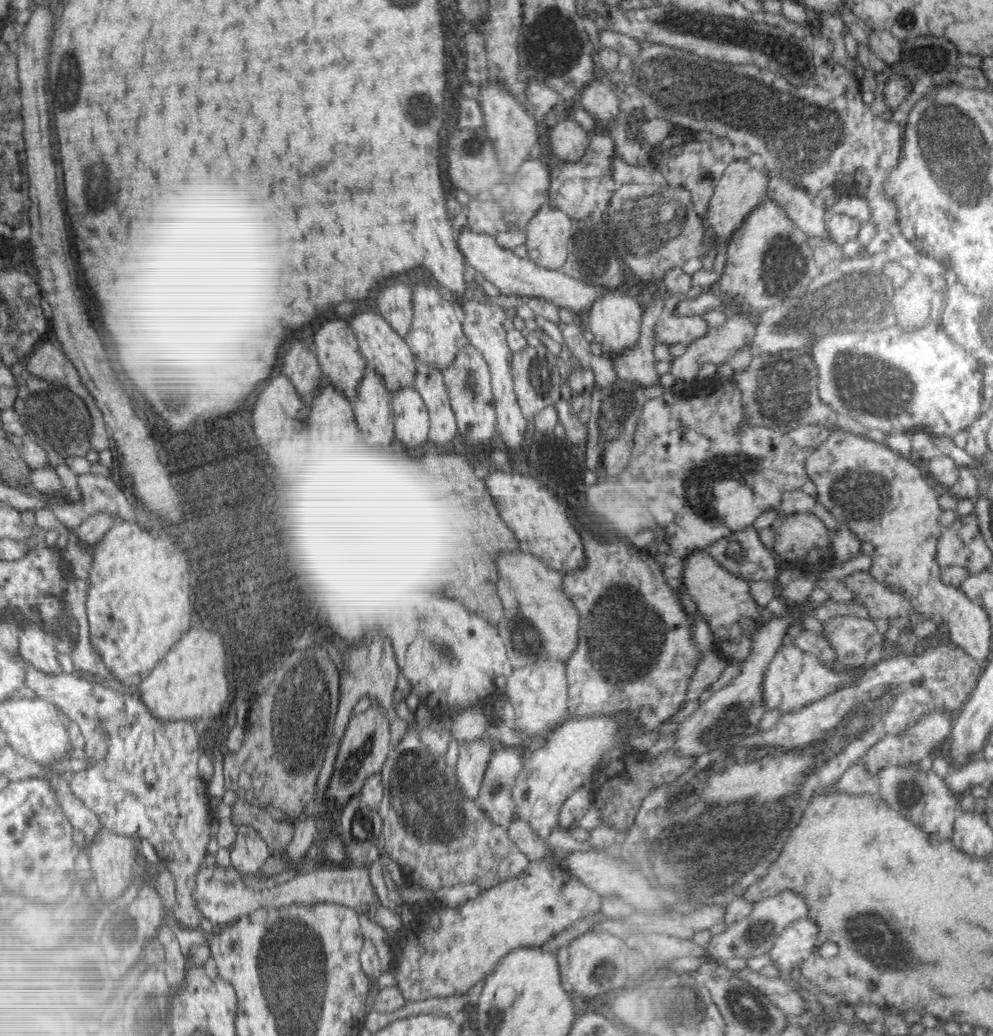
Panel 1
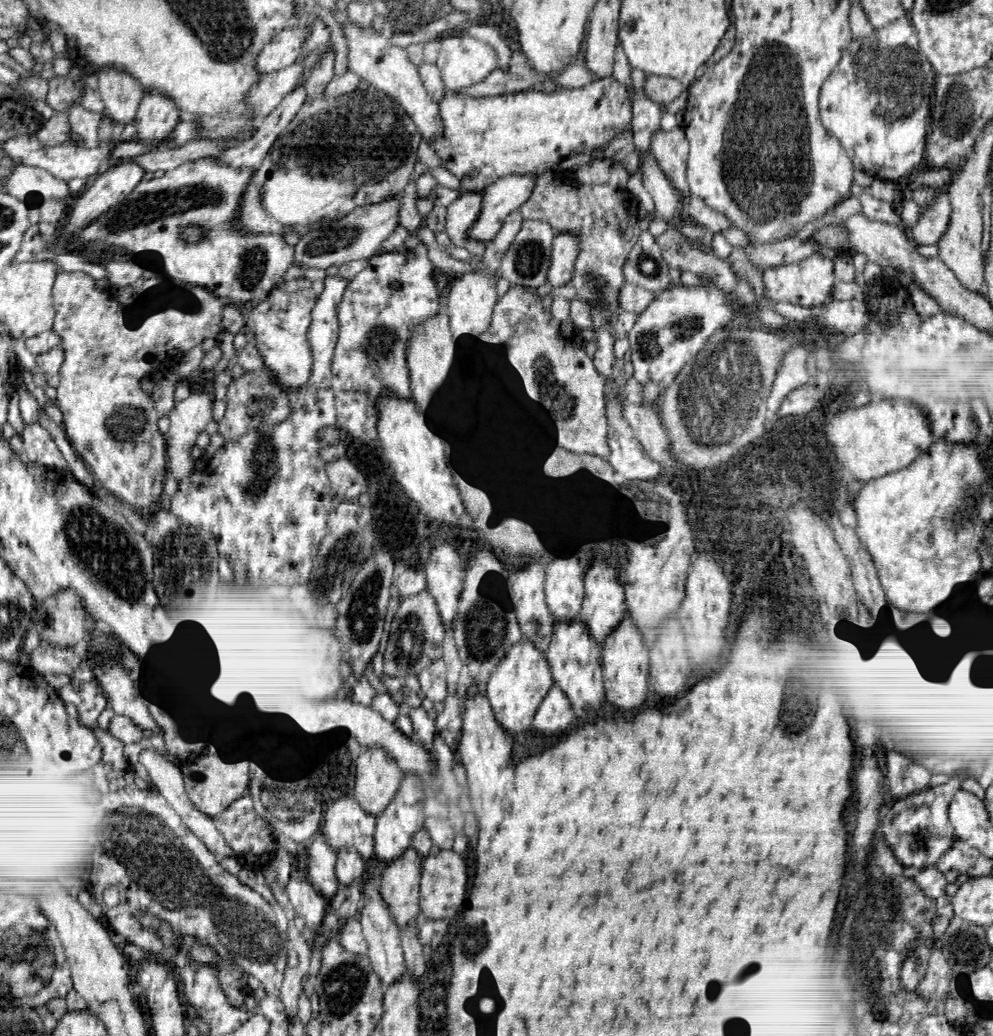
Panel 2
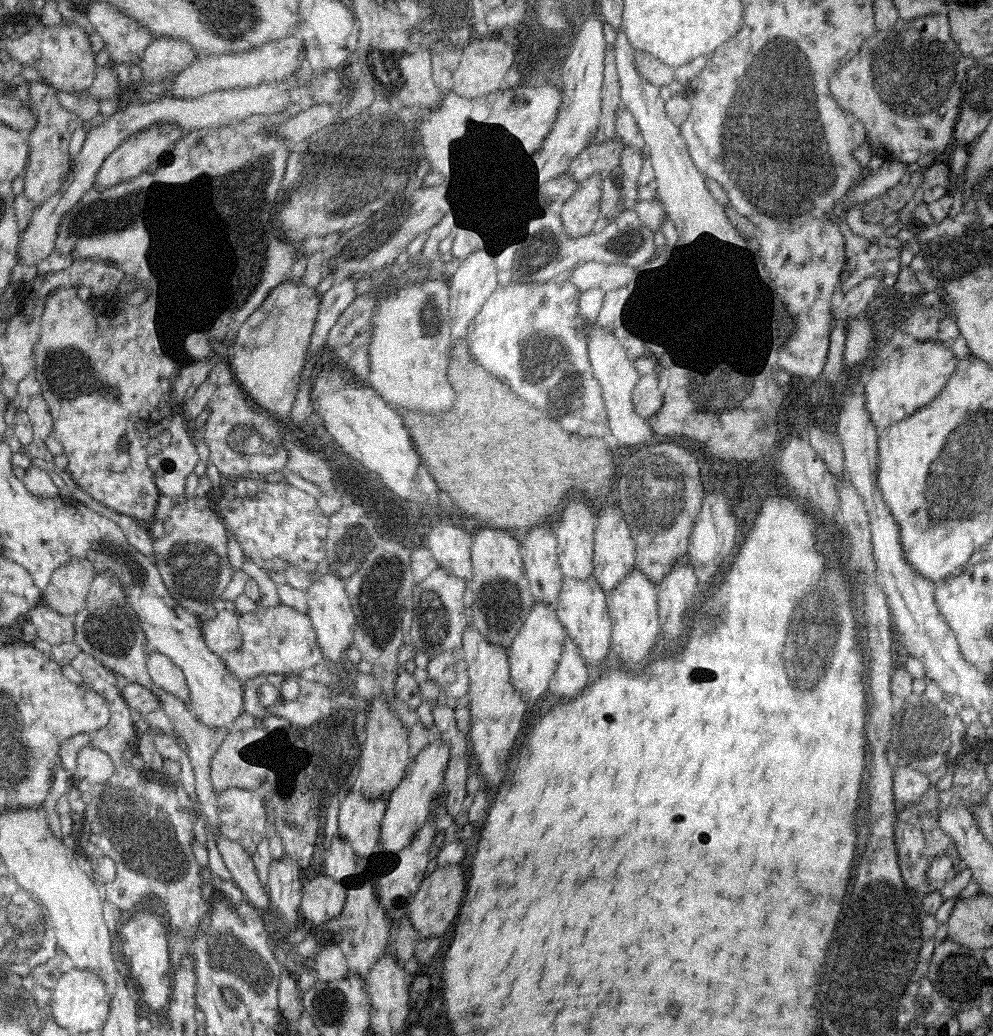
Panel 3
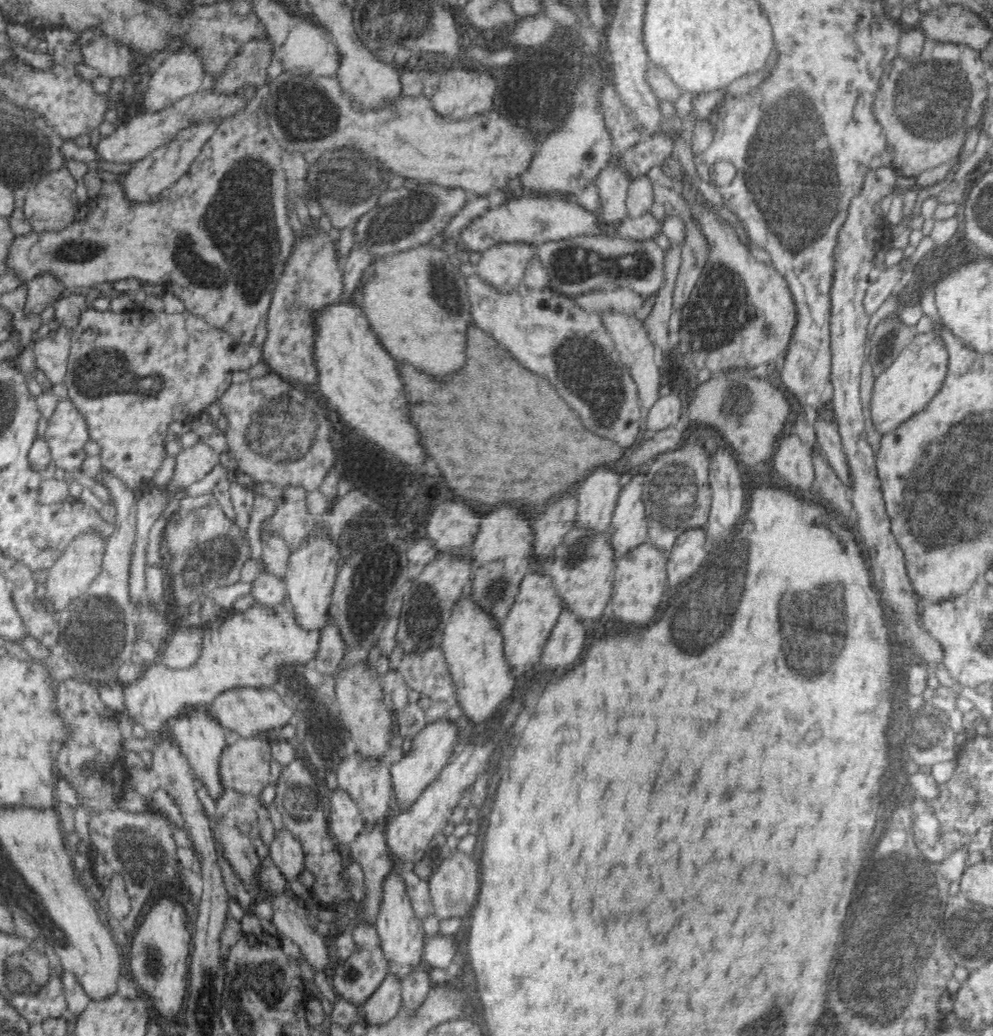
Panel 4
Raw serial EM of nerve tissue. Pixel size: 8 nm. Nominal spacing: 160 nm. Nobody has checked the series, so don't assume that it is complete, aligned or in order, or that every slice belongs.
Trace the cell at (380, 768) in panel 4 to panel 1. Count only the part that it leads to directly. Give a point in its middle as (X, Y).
(580, 187)

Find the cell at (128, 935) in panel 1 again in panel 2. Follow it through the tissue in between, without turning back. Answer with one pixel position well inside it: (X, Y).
(935, 220)

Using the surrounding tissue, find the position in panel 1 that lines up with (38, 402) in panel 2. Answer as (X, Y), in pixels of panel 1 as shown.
(957, 502)

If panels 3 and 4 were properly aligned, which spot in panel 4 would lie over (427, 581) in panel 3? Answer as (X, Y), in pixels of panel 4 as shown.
(418, 584)

